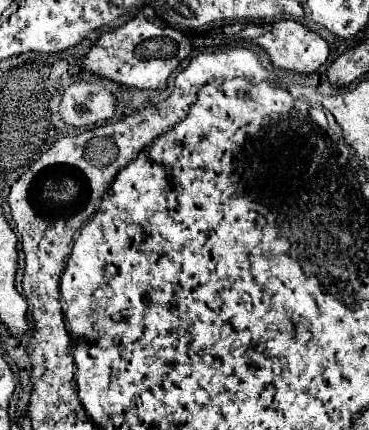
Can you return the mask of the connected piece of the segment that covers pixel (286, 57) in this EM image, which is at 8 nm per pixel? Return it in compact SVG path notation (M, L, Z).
M279 21L271 33L253 41L267 51L273 65L299 73L315 73L329 57L327 41L295 21Z

